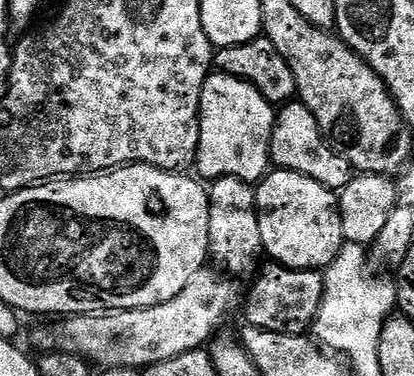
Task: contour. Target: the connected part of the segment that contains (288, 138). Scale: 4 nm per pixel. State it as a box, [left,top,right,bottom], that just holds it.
[271,99,353,191]

